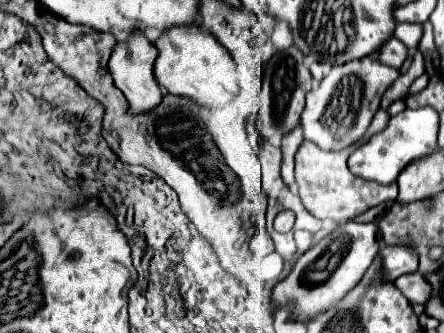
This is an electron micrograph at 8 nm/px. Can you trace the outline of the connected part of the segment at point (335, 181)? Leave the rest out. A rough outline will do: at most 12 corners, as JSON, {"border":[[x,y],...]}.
{"border":[[305,140],[295,182],[315,218],[343,222],[385,200],[397,184],[355,176],[357,146],[323,150]]}

